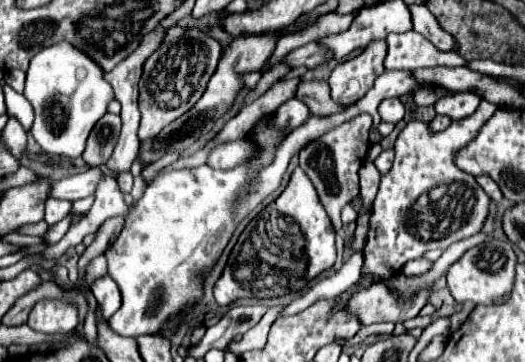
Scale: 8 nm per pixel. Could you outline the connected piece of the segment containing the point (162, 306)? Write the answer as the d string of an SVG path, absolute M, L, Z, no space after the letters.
M386 70L354 104L330 116L310 116L306 124L292 130L276 148L274 160L268 166L258 168L256 174L252 174L248 166L232 168L228 172L216 172L208 166L198 166L158 176L128 212L124 230L106 250L108 274L122 290L122 306L108 320L110 328L120 336L130 338L152 334L166 324L170 316L176 316L176 312L180 314L180 308L196 304L204 296L202 282L208 268L216 264L236 226L280 186L292 156L306 148L312 140L360 114L370 114L378 122L378 104L386 98L404 96L412 88L416 88L416 82L410 72Z

